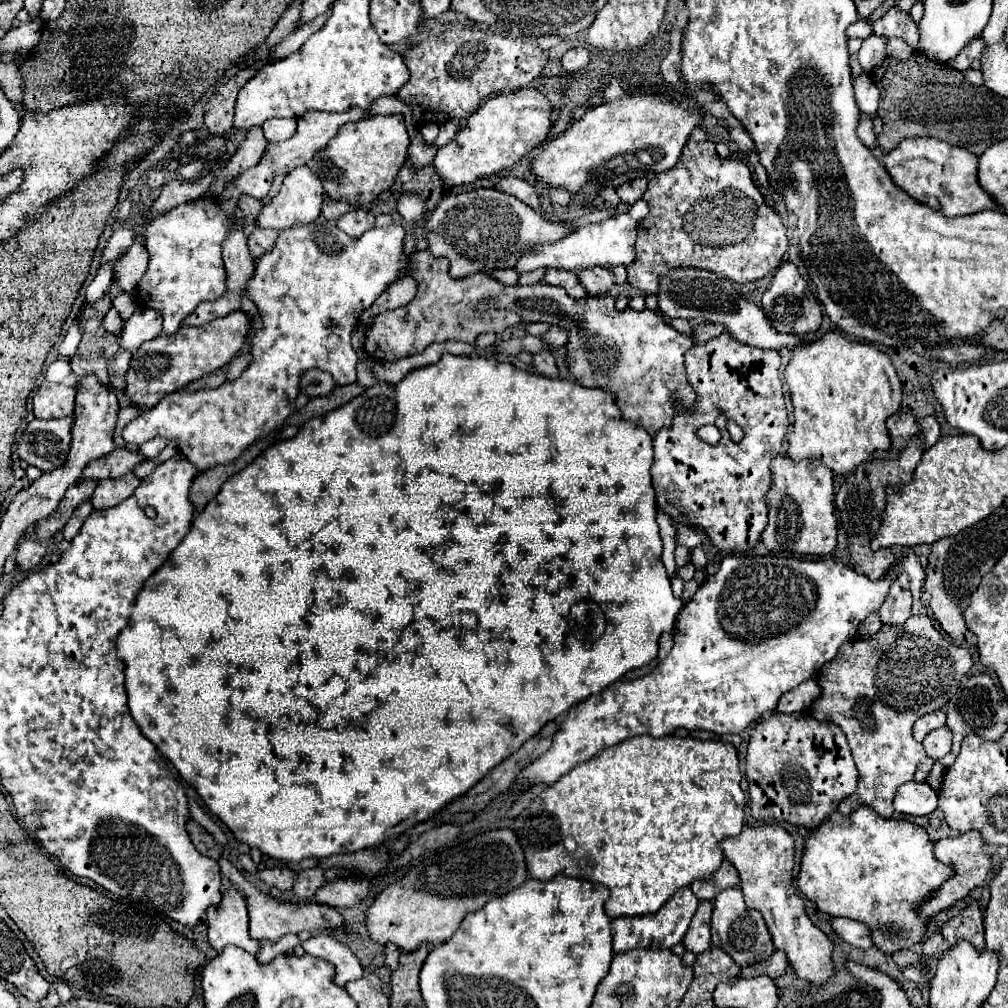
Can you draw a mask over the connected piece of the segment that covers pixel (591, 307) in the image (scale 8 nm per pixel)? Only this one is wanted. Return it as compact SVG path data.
M429 250L415 252L409 256L410 275L417 282L417 296L397 310L381 312L373 318L373 322L367 328L363 350L367 354L375 354L381 350L383 358L403 358L417 352L423 352L433 342L447 342L447 340L461 340L461 342L475 342L479 334L495 332L501 334L511 326L517 326L521 322L547 322L567 328L569 332L569 346L567 346L567 362L569 370L577 378L579 384L587 388L601 388L607 392L613 392L617 396L619 408L623 412L623 418L633 422L635 426L645 428L651 436L663 428L671 426L673 420L673 398L681 402L685 408L693 408L695 404L695 392L689 386L685 378L685 364L683 354L693 344L689 336L677 332L671 328L659 312L653 310L623 310L617 312L613 298L609 294L605 296L587 296L581 300L573 300L563 292L563 288L555 288L549 284L533 284L533 286L505 286L491 278L489 274L471 274L467 278L453 280L447 274L449 262L445 258L433 258Z

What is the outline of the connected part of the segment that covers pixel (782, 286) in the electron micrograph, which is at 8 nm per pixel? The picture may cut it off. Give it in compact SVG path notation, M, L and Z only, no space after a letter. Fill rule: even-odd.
M785 262L783 266L777 268L777 272L771 280L771 286L763 294L761 308L763 308L763 312L767 312L767 318L771 320L771 324L775 324L777 332L791 332L793 336L803 336L807 332L815 332L823 318L821 306L817 304L807 282L801 278L801 274L793 262Z

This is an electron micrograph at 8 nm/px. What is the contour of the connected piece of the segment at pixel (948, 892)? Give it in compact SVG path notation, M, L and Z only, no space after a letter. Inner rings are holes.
M967 832L967 834L961 834L957 838L943 838L939 842L935 842L935 856L955 868L955 876L951 880L947 880L927 902L925 902L925 918L931 918L935 916L937 912L953 906L957 900L963 900L965 896L969 896L969 892L977 886L981 886L985 880L987 880L987 874L991 872L991 856L985 854L983 850L983 838L979 832Z

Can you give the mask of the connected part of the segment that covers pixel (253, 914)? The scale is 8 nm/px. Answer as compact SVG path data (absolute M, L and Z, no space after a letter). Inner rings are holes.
M225 858L219 860L219 868L221 868L221 874L237 888L245 894L247 898L247 908L249 908L249 924L253 928L251 932L251 938L255 940L271 940L271 942L277 942L279 938L283 938L285 934L299 934L303 930L309 930L309 932L317 932L317 930L325 930L325 928L341 928L343 926L343 918L341 914L331 908L331 906L325 906L325 904L317 904L317 902L307 902L307 904L291 904L291 902L279 902L275 900L273 896L269 894L263 894L259 892L251 882L247 882L241 872Z

